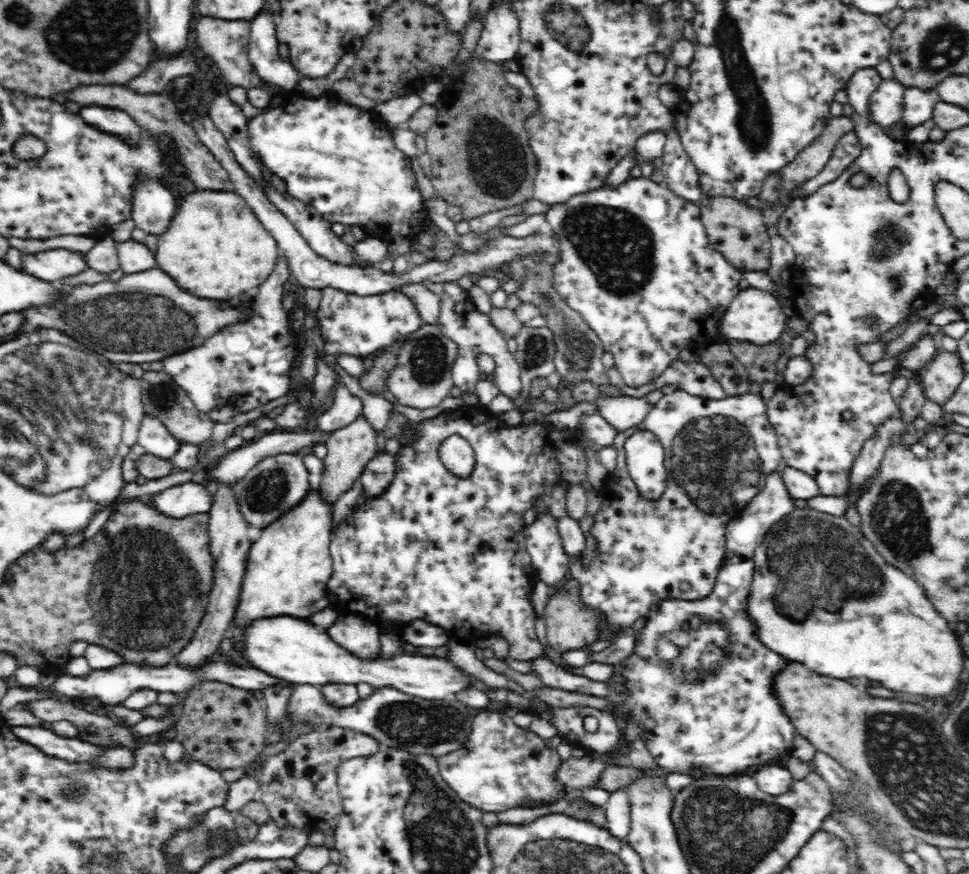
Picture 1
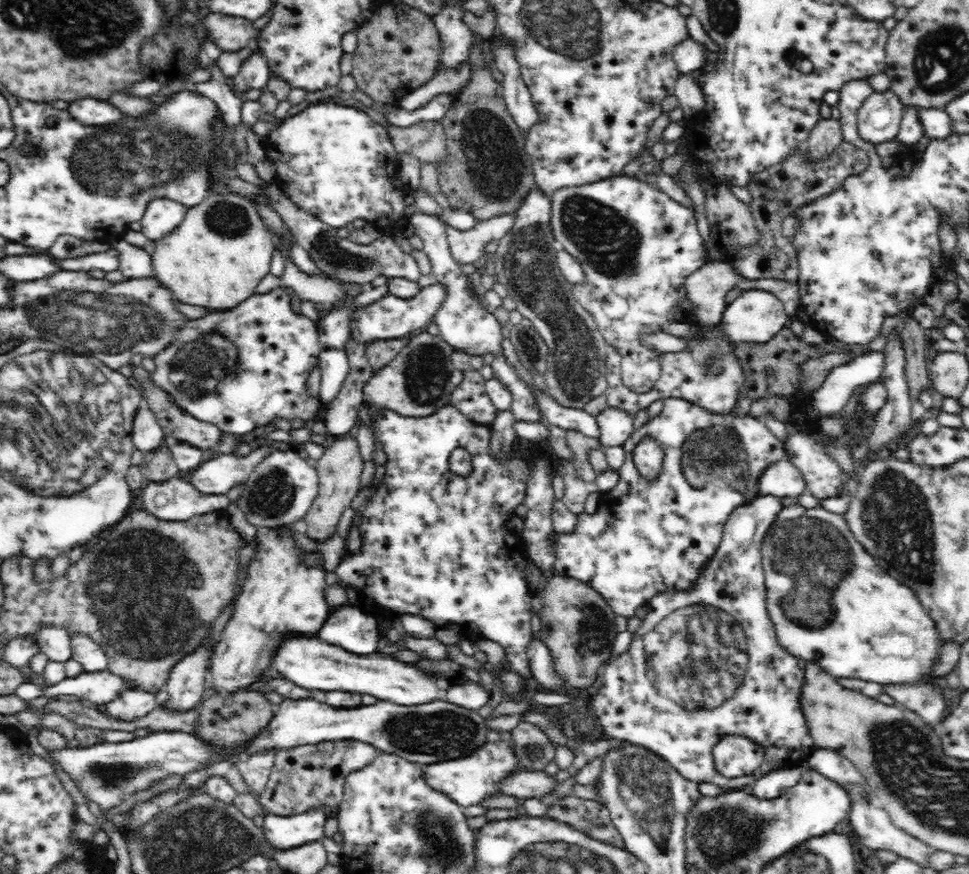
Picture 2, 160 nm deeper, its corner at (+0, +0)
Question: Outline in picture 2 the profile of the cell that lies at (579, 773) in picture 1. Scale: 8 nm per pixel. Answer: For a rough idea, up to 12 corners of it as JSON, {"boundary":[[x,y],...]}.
{"boundary":[[515,771],[501,792],[518,800],[541,798],[556,788],[545,772]]}

